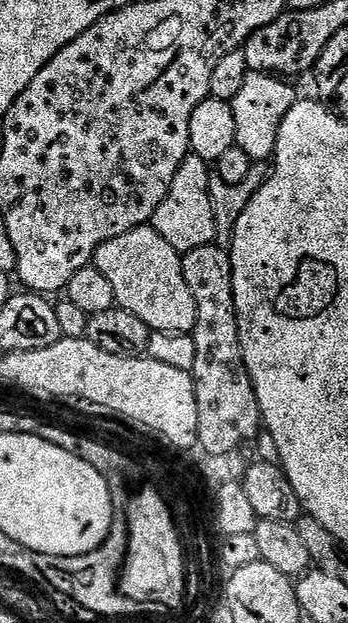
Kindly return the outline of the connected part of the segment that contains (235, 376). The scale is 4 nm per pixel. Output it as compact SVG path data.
M214 243L193 249L182 256L181 266L197 308L197 322L191 334L195 339L195 367L191 376L199 411L197 440L205 453L227 456L236 454L240 445L255 440L260 433L262 436L263 422L259 399L239 343L229 250L219 246Z

